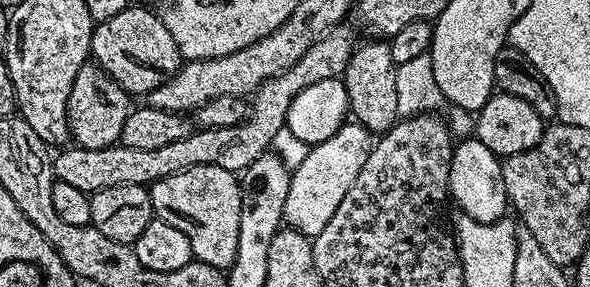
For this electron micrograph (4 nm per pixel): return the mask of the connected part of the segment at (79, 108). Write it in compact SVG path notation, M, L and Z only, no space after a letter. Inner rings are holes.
M86 62L75 74L75 82L69 95L69 135L78 148L99 150L118 143L121 131L131 111L130 93L119 86L114 76L109 75L100 64Z

